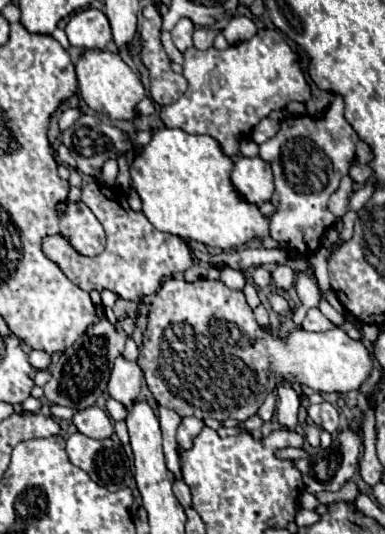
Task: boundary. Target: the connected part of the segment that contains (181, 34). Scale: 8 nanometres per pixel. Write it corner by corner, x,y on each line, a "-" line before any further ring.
180,19
176,27
172,29
172,41
180,51
186,51
192,47
192,33
194,33
194,23
190,19

